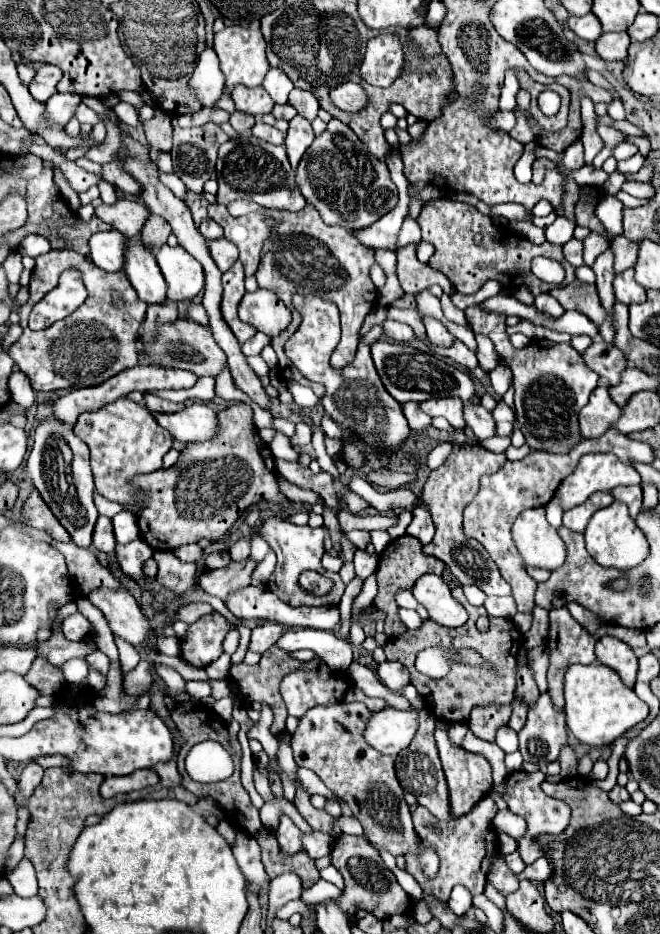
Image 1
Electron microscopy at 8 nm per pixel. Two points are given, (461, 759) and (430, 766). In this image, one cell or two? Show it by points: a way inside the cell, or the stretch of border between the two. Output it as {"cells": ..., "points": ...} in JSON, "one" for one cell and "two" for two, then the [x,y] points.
{"cells":"two","points":[[436,729],[434,731],[434,737],[438,748],[439,758],[443,767],[443,772],[447,781],[448,797],[452,817]]}

